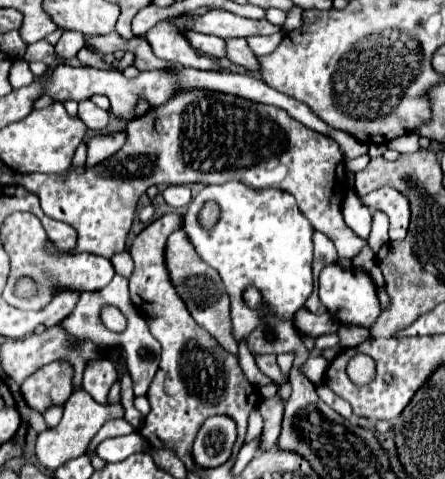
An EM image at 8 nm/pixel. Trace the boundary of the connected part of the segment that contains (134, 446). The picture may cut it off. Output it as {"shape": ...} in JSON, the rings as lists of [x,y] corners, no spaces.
{"shape":[[[133,432],[133,434],[118,436],[101,442],[95,448],[95,454],[106,462],[119,462],[131,454],[145,452],[145,448],[147,448],[145,440],[137,432]]]}

